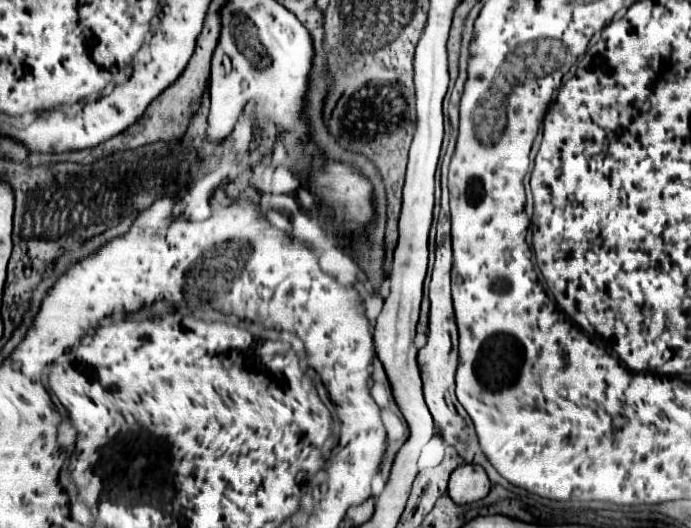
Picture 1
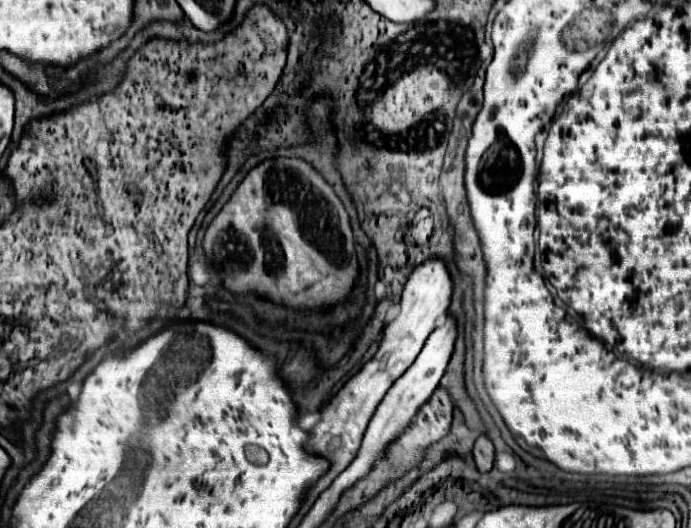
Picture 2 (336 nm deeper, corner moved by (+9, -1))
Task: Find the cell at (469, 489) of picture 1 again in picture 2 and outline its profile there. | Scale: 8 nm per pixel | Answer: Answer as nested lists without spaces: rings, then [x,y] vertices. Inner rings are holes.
[[[480,434],[474,442],[474,448],[472,448],[472,456],[474,456],[474,462],[478,466],[478,470],[490,470],[492,464],[494,464],[494,446],[492,446],[492,440],[486,436],[486,434]]]

